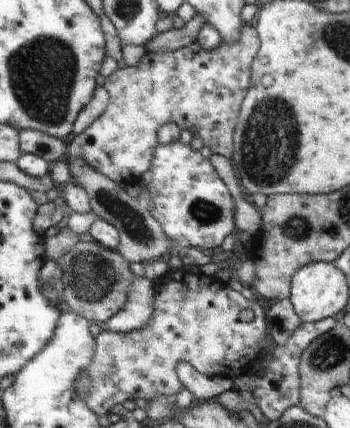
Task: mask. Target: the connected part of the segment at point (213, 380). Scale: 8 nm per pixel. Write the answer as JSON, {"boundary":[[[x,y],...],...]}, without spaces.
{"boundary":[[[181,361],[178,366],[178,375],[183,386],[189,389],[196,400],[200,402],[213,401],[221,393],[232,390],[232,379],[227,375],[205,376],[198,373],[187,361]]]}

